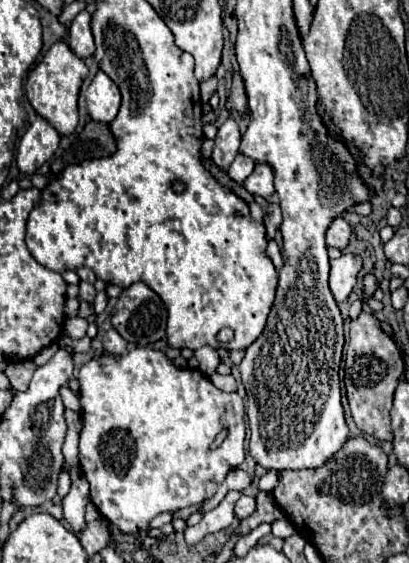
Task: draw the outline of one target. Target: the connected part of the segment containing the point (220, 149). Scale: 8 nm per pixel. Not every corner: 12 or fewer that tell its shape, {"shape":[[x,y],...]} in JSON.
{"shape":[[233,118],[217,128],[213,162],[227,170],[239,154]]}

